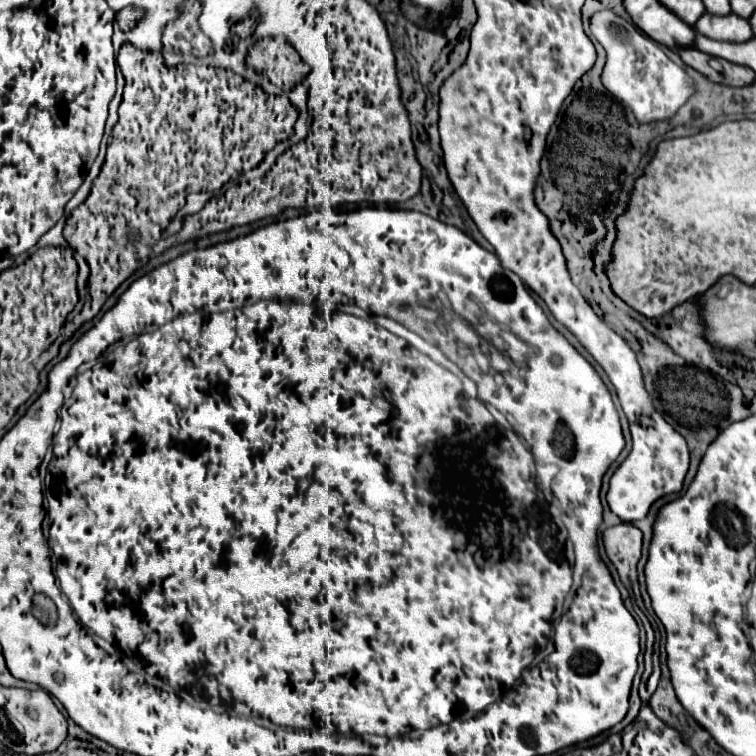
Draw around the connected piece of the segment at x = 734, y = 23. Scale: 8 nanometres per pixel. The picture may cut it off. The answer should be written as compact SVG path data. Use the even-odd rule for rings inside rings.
M703 14L695 24L697 32L703 36L711 36L711 40L727 40L727 42L747 42L753 38L751 26L745 18L739 16L711 16Z

